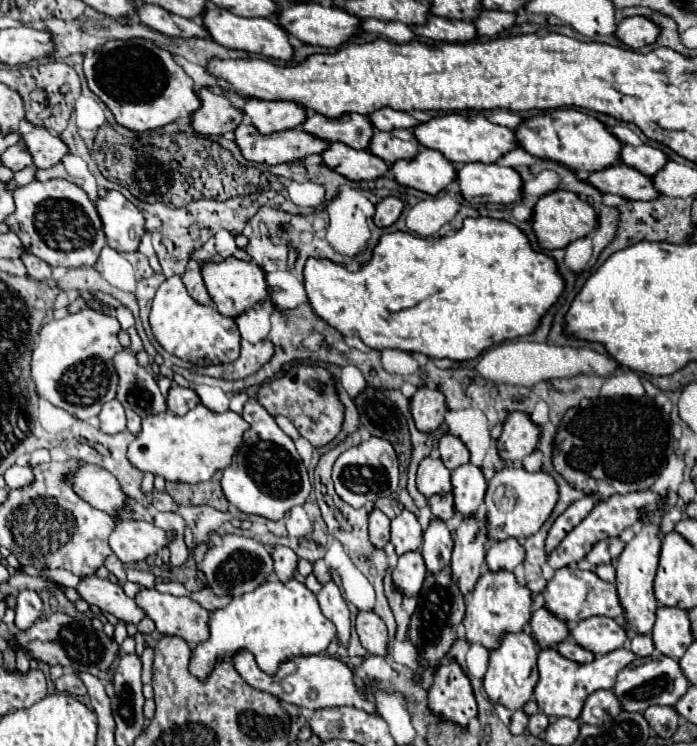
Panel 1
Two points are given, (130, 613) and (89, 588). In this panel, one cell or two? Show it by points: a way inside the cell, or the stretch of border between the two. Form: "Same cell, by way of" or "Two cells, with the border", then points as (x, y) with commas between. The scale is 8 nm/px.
Same cell, by way of (110, 597)

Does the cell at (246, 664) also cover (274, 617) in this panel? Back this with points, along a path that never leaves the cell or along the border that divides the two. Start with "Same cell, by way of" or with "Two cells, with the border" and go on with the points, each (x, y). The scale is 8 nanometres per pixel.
Two cells, with the border (231, 660), (234, 653), (248, 650), (254, 654), (260, 669), (264, 673), (268, 673), (268, 675), (273, 675), (276, 674), (282, 661), (298, 656)

